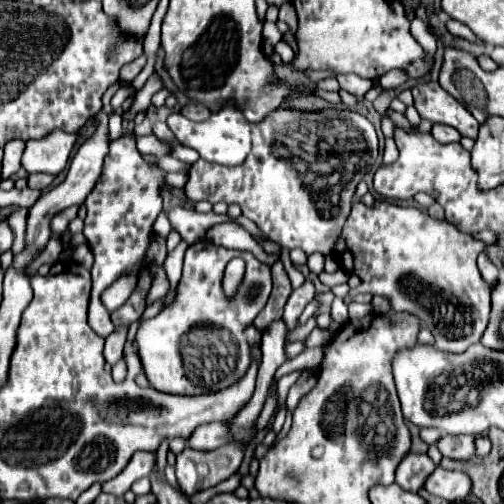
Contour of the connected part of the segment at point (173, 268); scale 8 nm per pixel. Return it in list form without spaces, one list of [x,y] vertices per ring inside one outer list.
[[[181,240],[177,247],[167,254],[164,268],[170,281],[169,290],[174,289],[181,279],[184,254],[188,247],[187,243]]]

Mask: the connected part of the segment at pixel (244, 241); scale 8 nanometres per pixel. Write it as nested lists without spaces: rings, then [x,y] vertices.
[[[221,223],[211,227],[207,231],[207,239],[215,241],[215,245],[223,245],[231,249],[249,249],[261,263],[268,266],[272,266],[279,259],[278,256],[267,255],[252,235],[249,235],[249,231],[245,231],[235,223]]]

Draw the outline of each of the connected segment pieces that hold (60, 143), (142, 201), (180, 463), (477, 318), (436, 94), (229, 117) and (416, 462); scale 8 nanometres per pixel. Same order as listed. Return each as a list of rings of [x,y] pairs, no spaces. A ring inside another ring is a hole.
[[[61,129],[51,131],[43,139],[31,139],[25,143],[25,153],[21,157],[21,167],[31,173],[59,175],[69,159],[77,134],[61,133]]]
[[[123,135],[111,141],[111,151],[103,165],[103,173],[85,201],[87,217],[83,229],[87,245],[95,255],[95,263],[91,269],[93,289],[89,301],[89,325],[101,337],[107,337],[115,331],[115,325],[111,323],[111,313],[101,301],[101,293],[123,273],[145,267],[143,257],[147,255],[147,245],[151,243],[153,223],[163,211],[163,185],[165,171],[159,169],[155,163],[147,163],[143,159],[143,155],[137,151],[135,135]]]
[[[231,443],[227,447],[219,447],[215,451],[195,451],[185,447],[176,456],[175,475],[181,491],[191,497],[197,491],[219,485],[229,479],[243,461],[243,447],[239,443]],[[225,457],[225,465],[219,461]]]
[[[375,199],[373,207],[365,207],[361,201],[353,201],[351,215],[341,233],[343,247],[339,247],[339,263],[345,271],[361,277],[361,287],[355,293],[371,293],[387,297],[391,311],[415,315],[423,327],[435,337],[435,347],[443,351],[461,353],[469,345],[479,343],[491,311],[491,289],[483,281],[477,269],[477,255],[485,251],[487,243],[461,233],[445,219],[433,219],[415,207],[401,207]]]
[[[419,81],[411,87],[415,107],[423,119],[455,127],[461,135],[475,139],[479,123],[437,81]]]
[[[223,105],[217,113],[213,113],[203,123],[193,123],[180,113],[169,115],[166,123],[181,145],[193,148],[201,155],[201,159],[205,159],[209,163],[237,167],[247,159],[247,155],[251,151],[249,121],[243,117],[243,113],[235,105]]]
[[[409,453],[397,467],[395,481],[405,491],[419,491],[423,487],[423,481],[433,473],[433,469],[435,469],[435,463],[429,459],[429,455]]]

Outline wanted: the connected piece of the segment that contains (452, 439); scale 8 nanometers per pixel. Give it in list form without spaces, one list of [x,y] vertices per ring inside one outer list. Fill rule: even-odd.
[[[443,435],[437,447],[443,457],[465,461],[475,455],[475,435]]]

